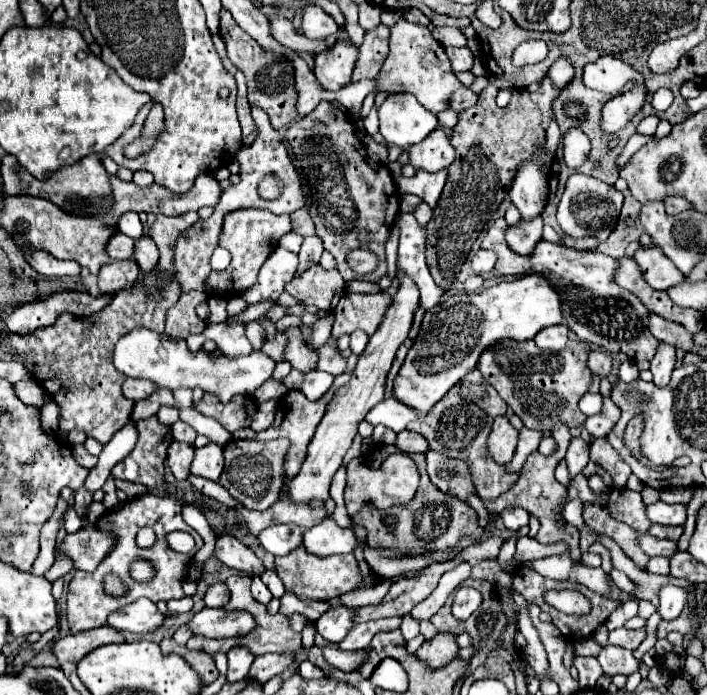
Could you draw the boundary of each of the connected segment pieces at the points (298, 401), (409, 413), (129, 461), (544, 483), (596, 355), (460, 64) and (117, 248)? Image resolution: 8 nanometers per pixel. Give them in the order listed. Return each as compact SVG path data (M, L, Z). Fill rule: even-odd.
M289 391L285 397L283 397L283 403L281 403L281 409L283 409L283 421L275 421L269 429L265 431L251 431L251 429L241 429L237 433L233 433L233 439L245 439L245 437L251 437L251 439L277 439L277 437L287 437L291 441L291 447L289 447L289 453L287 453L287 459L285 459L285 475L287 475L287 481L293 479L305 459L305 453L307 453L307 445L315 433L315 427L319 425L323 413L325 413L325 405L329 403L329 395L325 395L323 399L319 401L309 401L303 393L299 391Z
M391 397L391 399L381 401L377 407L373 407L367 413L365 419L369 423L373 423L373 425L383 423L389 429L393 429L393 431L399 433L399 431L403 431L407 427L407 423L417 421L421 417L425 417L425 413L417 413L415 409L409 409L409 405L403 405L401 401L397 401L397 399Z
M155 415L137 421L139 439L135 449L111 469L115 479L141 483L151 491L161 489L165 481L165 457L173 443L169 425L163 425Z
M557 423L557 425L553 425L553 429L551 429L551 437L557 441L557 451L555 451L551 457L545 457L545 455L541 455L539 451L533 451L533 453L527 457L527 463L525 463L525 467L523 467L523 471L521 471L521 475L519 475L519 481L511 487L511 491L501 495L501 497L499 497L497 501L493 501L487 509L489 509L489 511L497 511L497 513L501 513L507 507L523 507L523 509L527 509L529 513L537 515L539 521L541 521L541 531L537 533L537 541L539 541L539 543L565 541L565 543L569 543L571 558L574 561L580 562L582 554L579 540L580 534L579 531L577 531L577 527L573 527L573 525L559 527L557 521L555 521L555 511L557 511L559 505L563 505L565 495L567 495L567 489L565 489L565 487L559 487L559 481L555 479L553 473L555 473L555 467L559 465L559 461L565 457L572 438L570 429L567 425ZM551 465L553 465L553 471L551 471Z
M591 349L589 351L589 357L587 357L587 365L589 365L589 369L593 373L597 373L601 377L607 377L609 371L611 371L611 357L605 351Z
M459 47L459 49L447 49L447 57L451 61L453 71L471 71L473 67L473 53L467 47Z
M115 233L107 245L105 245L105 251L111 259L131 259L133 257L133 239L131 237L125 237L123 233Z

